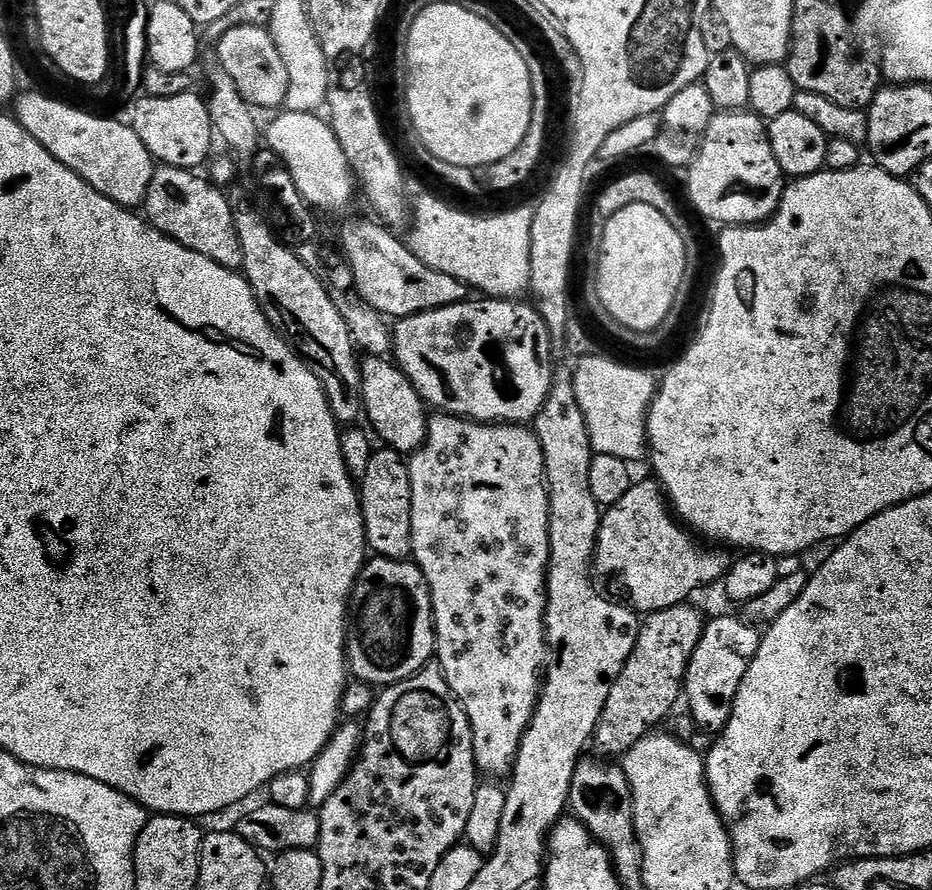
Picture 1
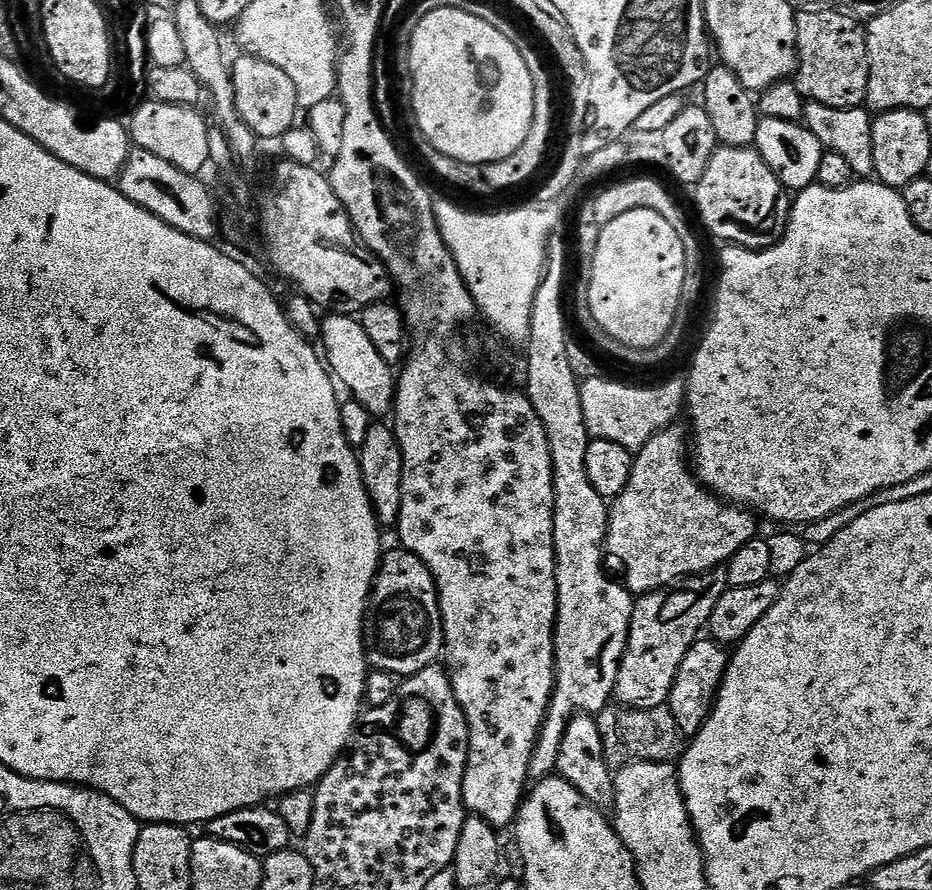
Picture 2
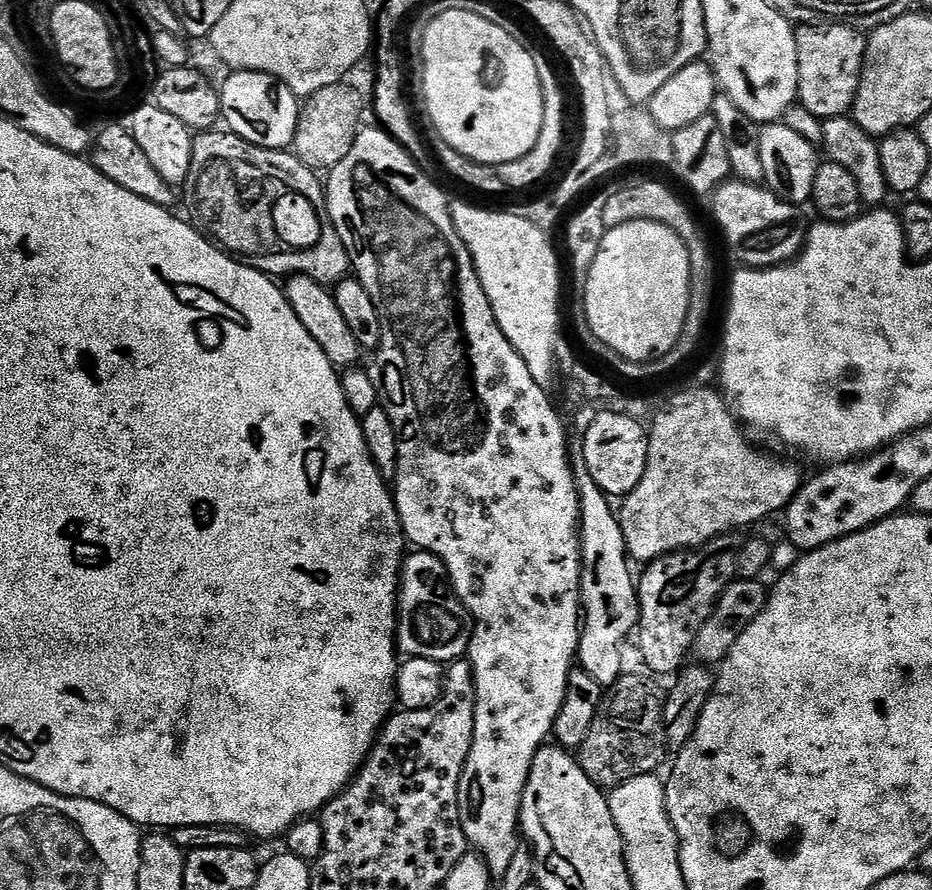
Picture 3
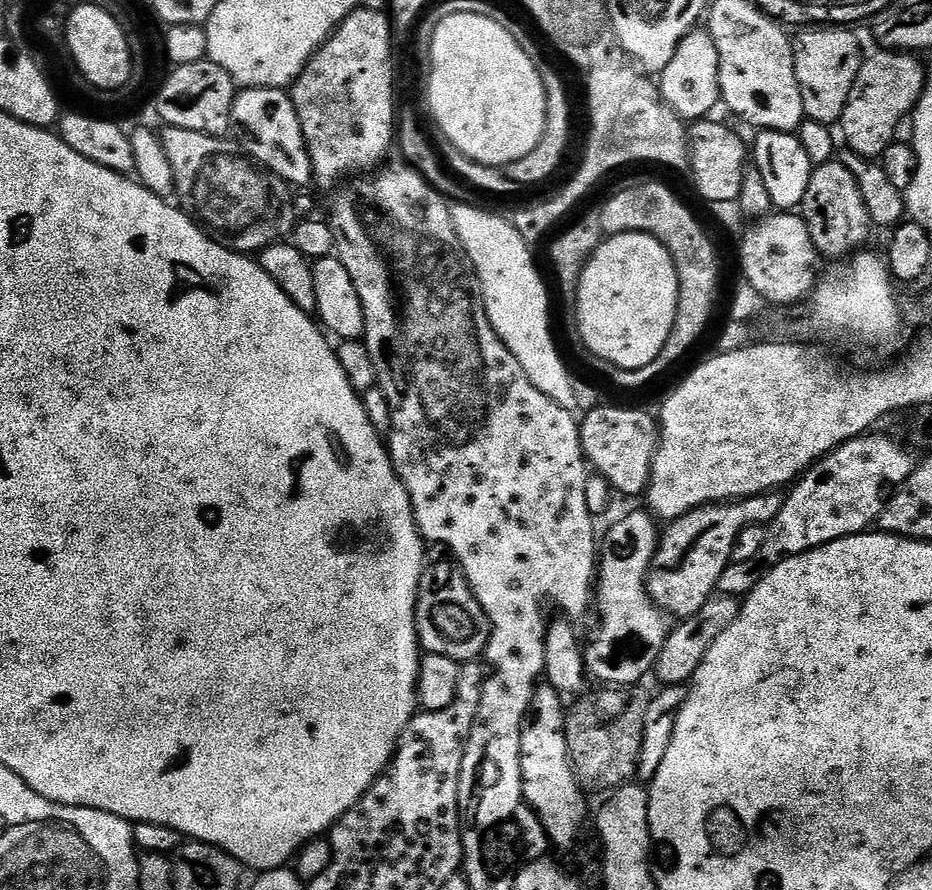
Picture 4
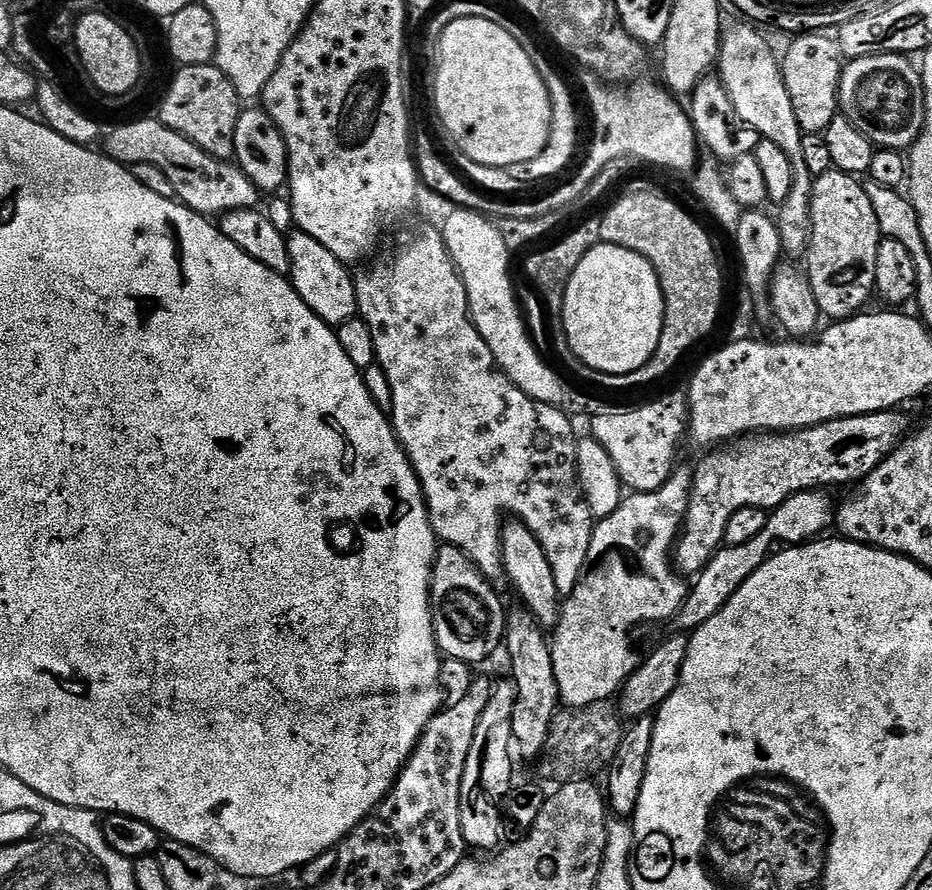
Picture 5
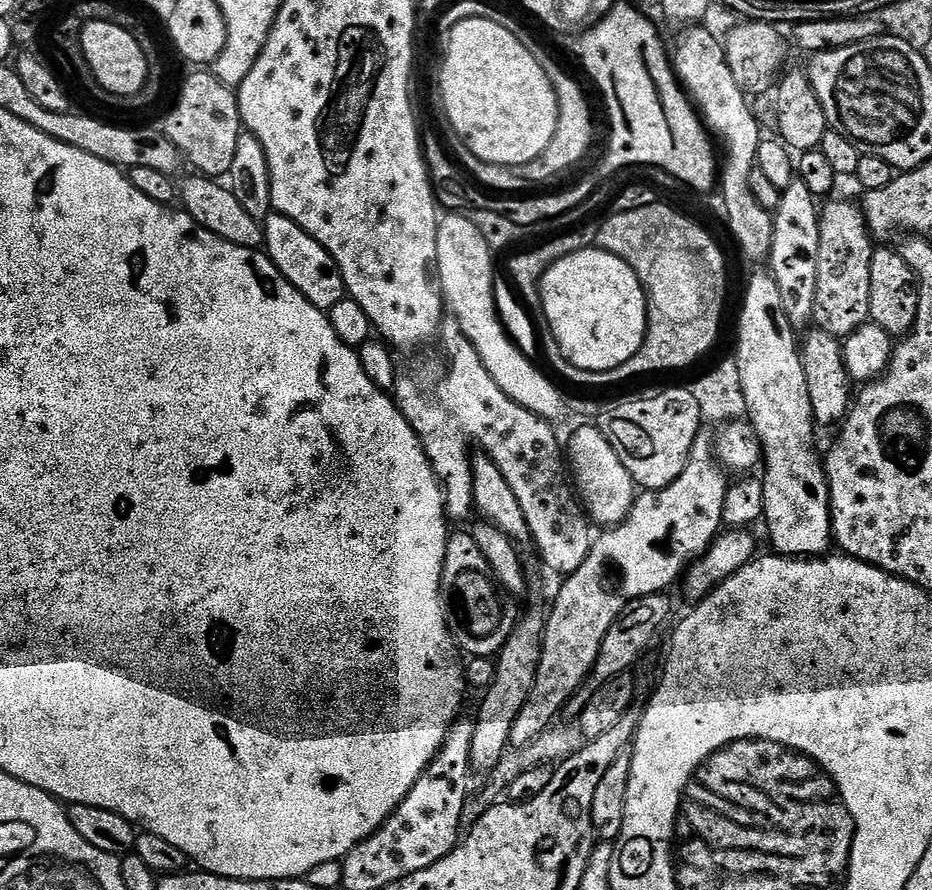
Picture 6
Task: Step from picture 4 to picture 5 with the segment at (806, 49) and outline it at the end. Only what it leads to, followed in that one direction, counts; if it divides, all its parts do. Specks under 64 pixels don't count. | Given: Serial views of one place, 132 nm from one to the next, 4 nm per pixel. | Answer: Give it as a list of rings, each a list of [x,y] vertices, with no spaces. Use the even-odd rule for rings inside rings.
[[[816,30],[797,35],[784,56],[782,52],[782,71],[790,102],[794,102],[794,118],[798,118],[798,126],[806,134],[823,134],[840,112],[840,76],[846,60],[839,43],[824,35],[828,34]]]

